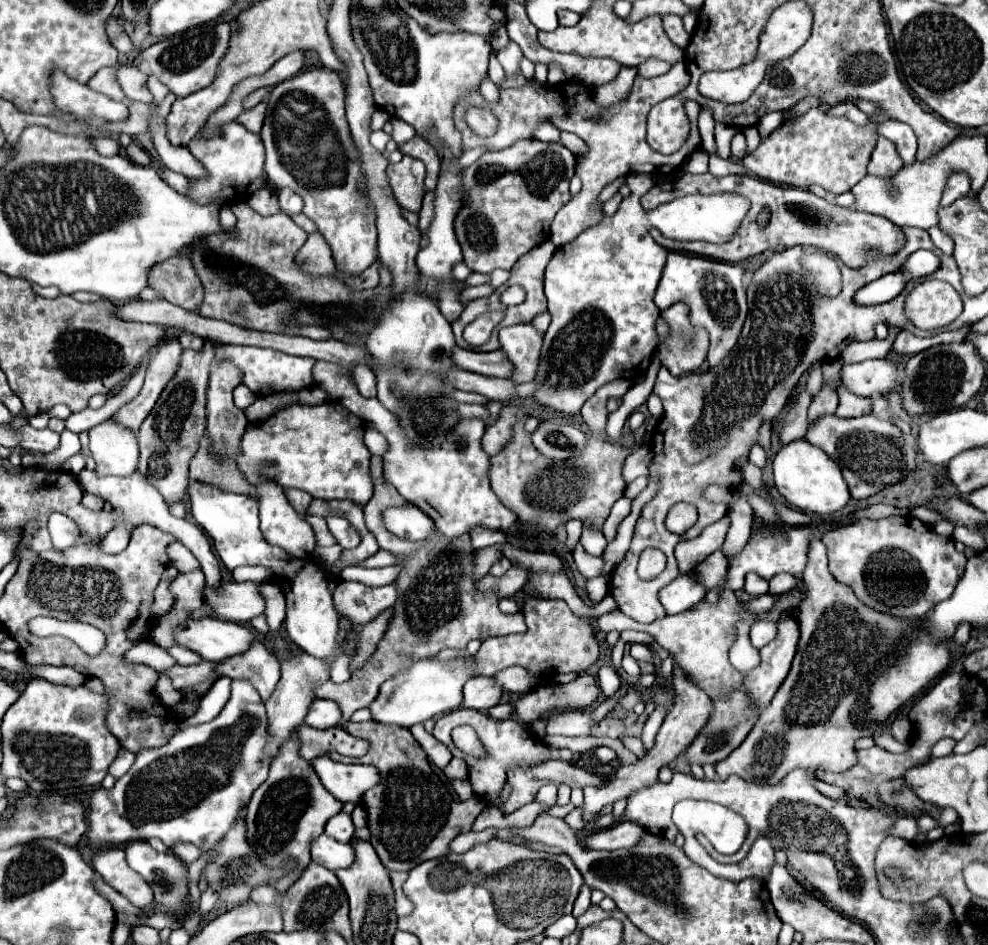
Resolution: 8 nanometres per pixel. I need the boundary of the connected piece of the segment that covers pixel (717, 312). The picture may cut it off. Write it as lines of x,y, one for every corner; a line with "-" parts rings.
668,252
668,260
654,296
658,308
666,308
676,302
684,302
690,308
690,322
698,328
704,328
710,336
708,346
708,364
716,366
722,358
734,348
742,324
748,314
746,290
742,284
744,268
730,262
720,262
686,252

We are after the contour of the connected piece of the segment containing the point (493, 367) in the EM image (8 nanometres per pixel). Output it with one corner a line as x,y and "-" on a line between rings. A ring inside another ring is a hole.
454,348
454,362
462,370
470,370
484,376
496,376
496,378
510,378
514,374
514,364
506,356
506,352
474,352
464,348

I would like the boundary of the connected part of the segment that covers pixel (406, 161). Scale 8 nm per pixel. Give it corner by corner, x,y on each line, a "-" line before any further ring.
404,156
398,164
390,164
386,174
396,202
410,212
420,212
426,176
424,164
416,158

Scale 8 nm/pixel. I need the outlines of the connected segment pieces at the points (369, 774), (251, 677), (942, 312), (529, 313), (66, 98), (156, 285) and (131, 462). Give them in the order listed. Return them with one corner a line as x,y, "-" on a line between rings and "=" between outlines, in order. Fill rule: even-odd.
328,756
312,760
324,788
340,802
360,804
364,794
380,782
380,772
370,764
338,764
=
258,642
254,648
250,648
250,652
246,652
246,656
216,664
216,672
230,678
246,678
260,692
262,700
268,700
270,692
280,680
280,662
274,652
=
926,280
908,294
904,314
920,330
938,330
962,314
962,300
950,284
=
546,240
538,248
530,250
518,264
512,268
507,285
522,286
526,292
526,302
520,306
508,306
506,318
500,322
500,326
512,326
512,324
524,324
532,322
536,314
546,310
546,296
544,296
543,280
544,270
548,266
548,260
554,256
556,246
=
60,72
52,74
50,92
54,96
54,104
62,112
72,112
76,116
102,116
108,122
118,122
128,118
128,106
124,102
94,92
88,86
70,80
66,74
=
174,258
158,264
150,272
150,288
162,292
164,300
192,312
198,312
198,304
202,302
202,282
190,260
=
110,418
88,434
98,476
128,476
138,468
138,440
130,428

